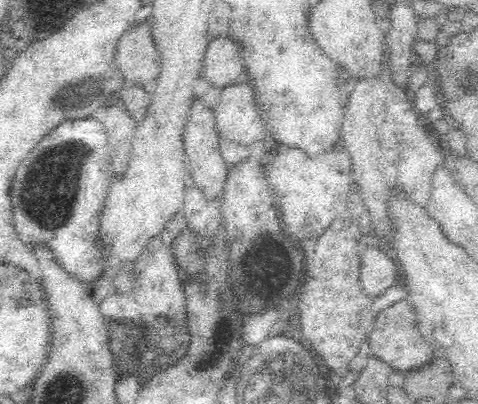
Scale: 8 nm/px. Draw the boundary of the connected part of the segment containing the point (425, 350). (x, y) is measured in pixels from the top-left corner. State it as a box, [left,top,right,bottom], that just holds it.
[366,300,440,373]

